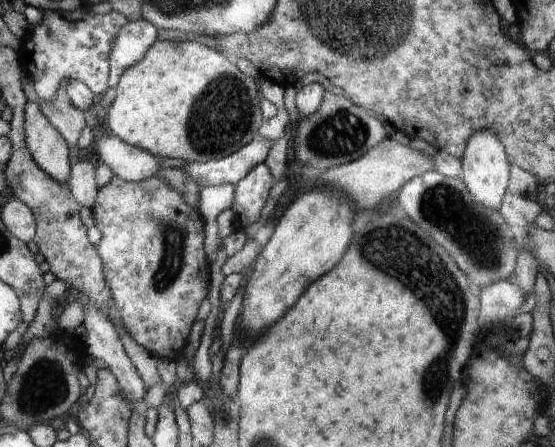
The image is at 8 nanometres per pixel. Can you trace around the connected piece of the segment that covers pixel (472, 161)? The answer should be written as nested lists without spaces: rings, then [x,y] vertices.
[[[478,129],[469,134],[462,157],[459,158],[461,172],[459,179],[465,183],[471,197],[483,207],[497,211],[508,182],[509,162],[503,146],[490,129]]]

